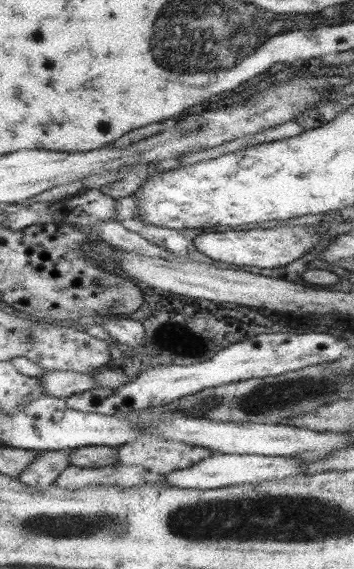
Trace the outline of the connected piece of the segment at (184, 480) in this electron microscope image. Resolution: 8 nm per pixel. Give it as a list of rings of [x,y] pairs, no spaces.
[[[216,452],[202,458],[196,465],[187,466],[186,469],[175,469],[166,475],[165,483],[168,486],[180,489],[218,489],[231,485],[246,483],[262,483],[275,479],[286,479],[303,473],[302,460],[289,457],[266,457],[262,455],[236,455],[218,454]]]

